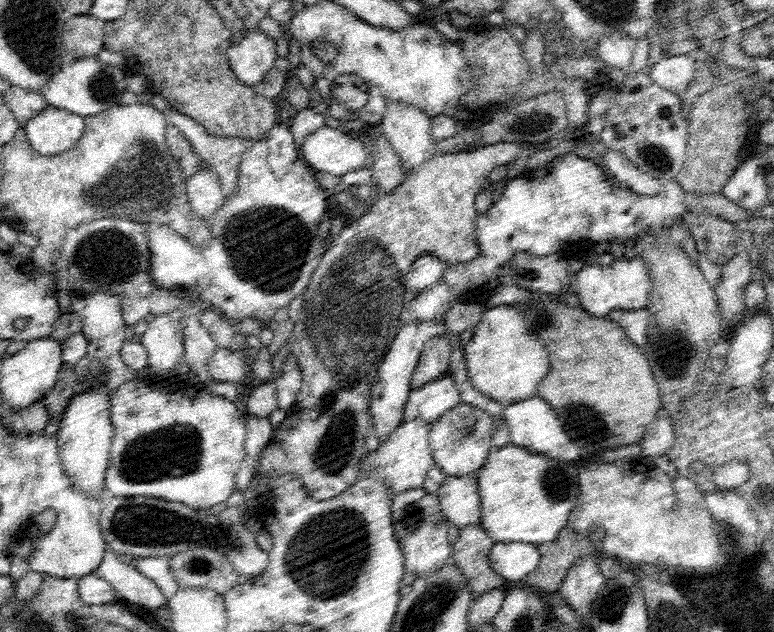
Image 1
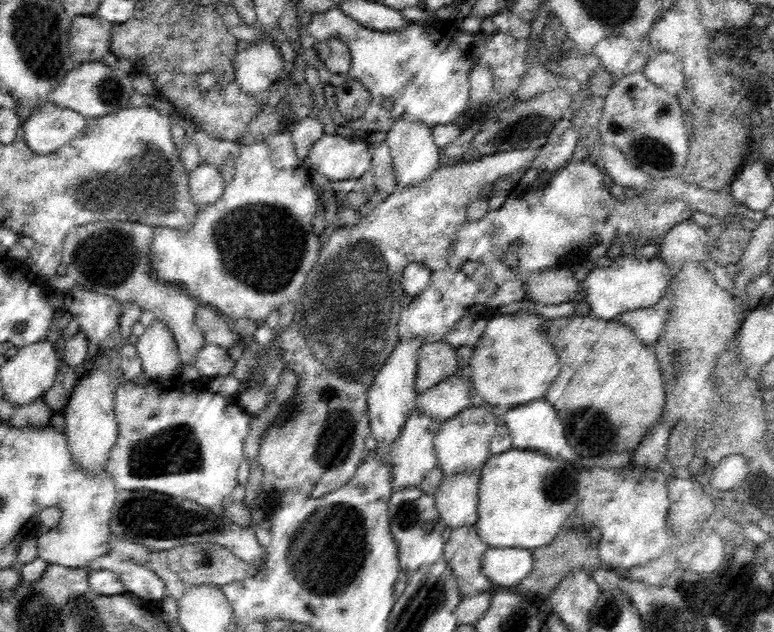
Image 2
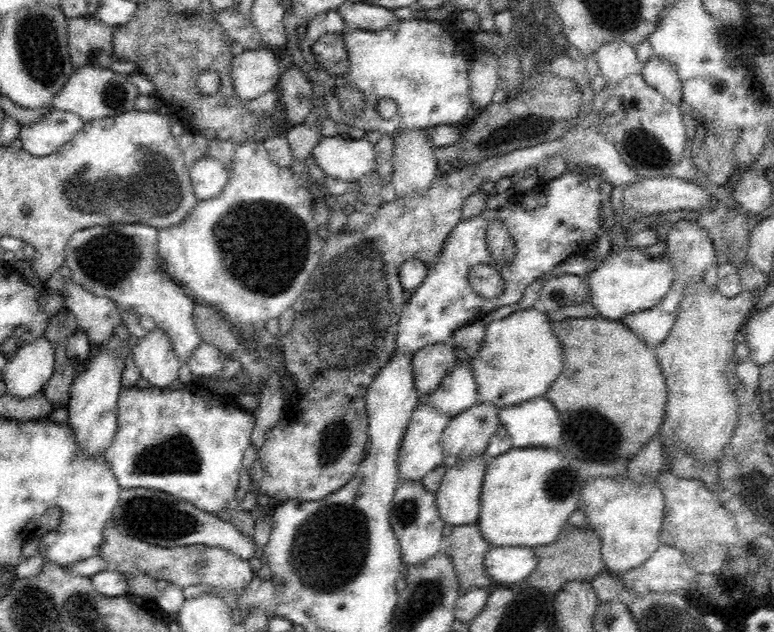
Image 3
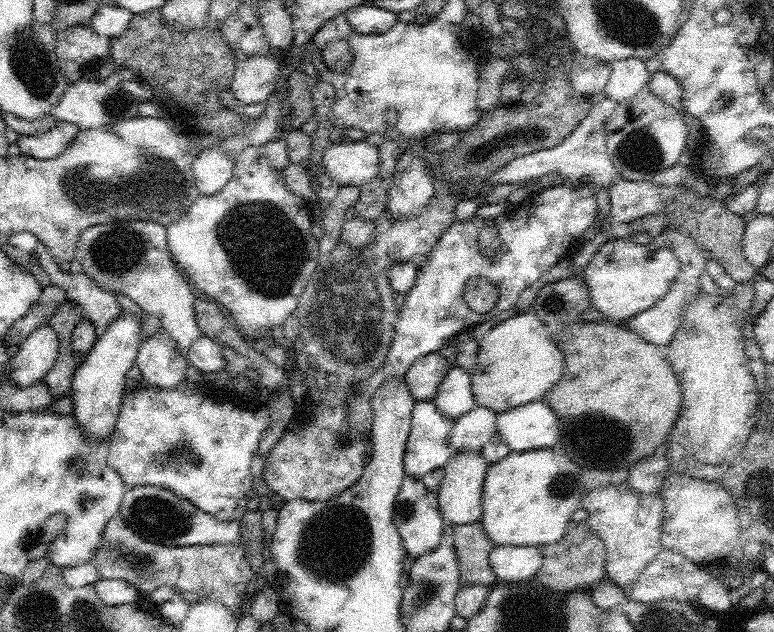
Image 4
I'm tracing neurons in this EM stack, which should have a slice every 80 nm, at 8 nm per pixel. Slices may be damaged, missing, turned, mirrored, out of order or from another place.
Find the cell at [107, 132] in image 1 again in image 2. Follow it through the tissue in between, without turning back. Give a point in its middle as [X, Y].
[124, 166]

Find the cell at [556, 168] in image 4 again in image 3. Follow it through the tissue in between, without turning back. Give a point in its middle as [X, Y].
[345, 328]

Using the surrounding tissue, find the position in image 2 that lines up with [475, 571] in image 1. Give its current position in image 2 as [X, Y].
[464, 577]

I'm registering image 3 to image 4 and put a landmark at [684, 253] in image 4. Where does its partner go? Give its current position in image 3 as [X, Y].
[694, 255]

